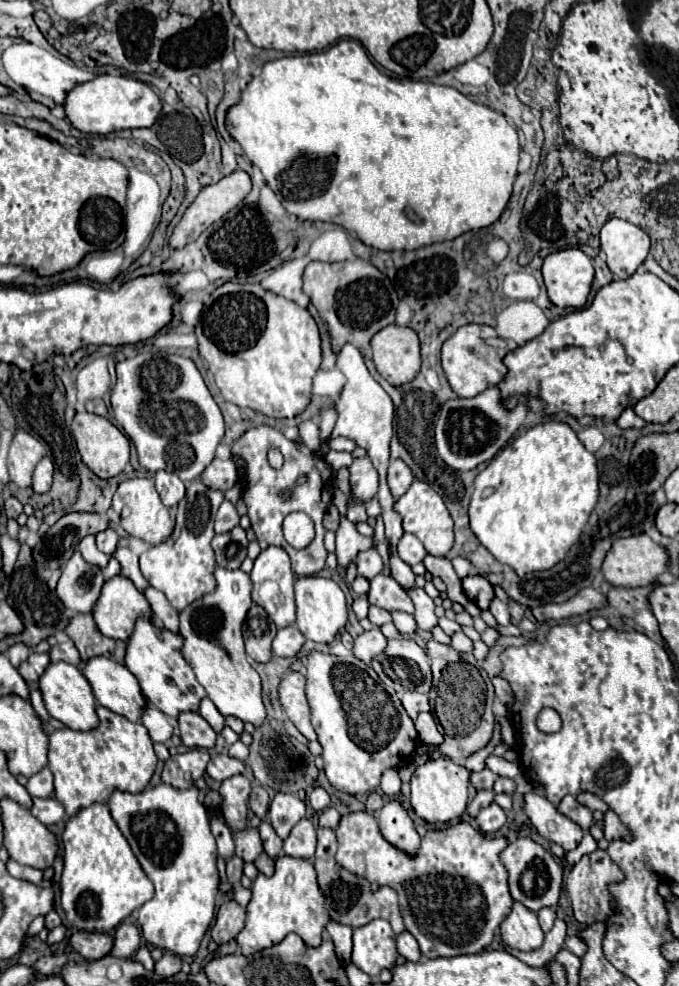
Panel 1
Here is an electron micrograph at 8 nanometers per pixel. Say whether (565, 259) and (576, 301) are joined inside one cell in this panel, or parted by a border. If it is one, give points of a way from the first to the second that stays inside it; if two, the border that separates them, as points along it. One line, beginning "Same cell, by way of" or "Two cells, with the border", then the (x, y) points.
Same cell, by way of (564, 292)

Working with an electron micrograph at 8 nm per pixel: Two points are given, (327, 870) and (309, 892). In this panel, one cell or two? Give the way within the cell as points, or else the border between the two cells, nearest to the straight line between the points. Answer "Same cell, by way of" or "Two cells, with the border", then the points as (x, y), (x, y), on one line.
Two cells, with the border (311, 860), (312, 864), (314, 865), (314, 868), (316, 869), (318, 886), (320, 887), (322, 894), (324, 895), (325, 909), (328, 911), (331, 921)

